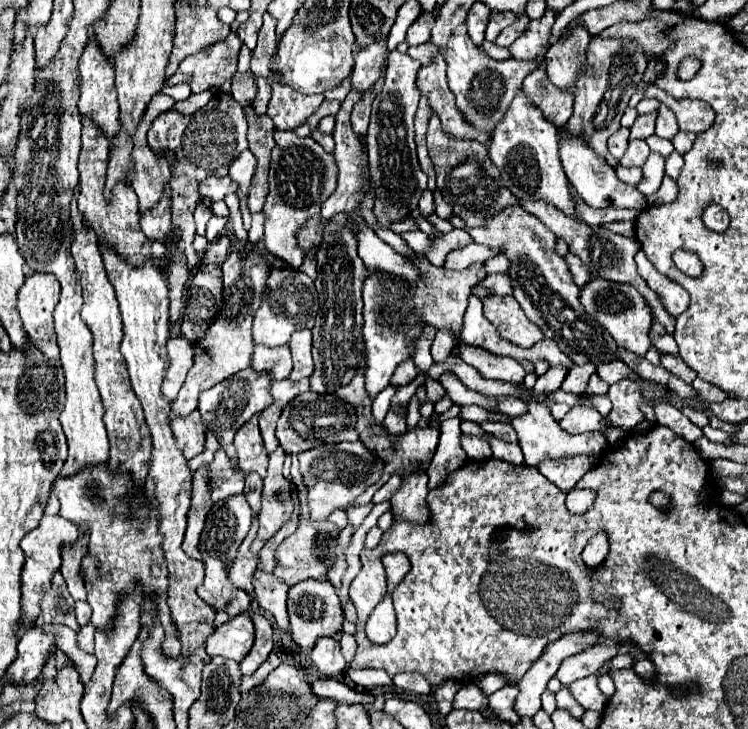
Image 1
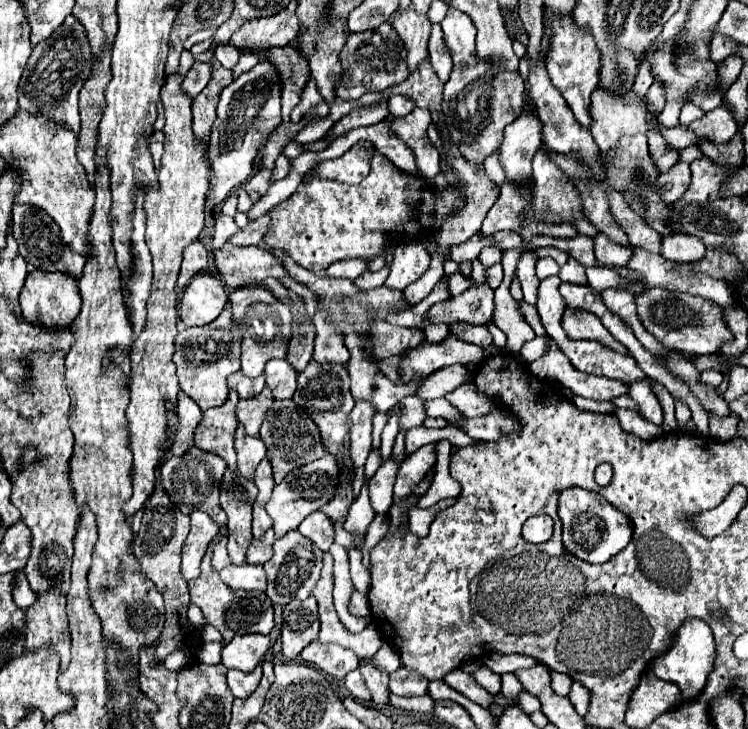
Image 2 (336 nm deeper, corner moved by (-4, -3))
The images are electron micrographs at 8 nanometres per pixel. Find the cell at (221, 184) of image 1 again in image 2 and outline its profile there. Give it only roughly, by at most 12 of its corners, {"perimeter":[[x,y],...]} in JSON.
{"perimeter":[[231,43],[216,46],[214,54],[226,69],[234,69],[240,57]]}

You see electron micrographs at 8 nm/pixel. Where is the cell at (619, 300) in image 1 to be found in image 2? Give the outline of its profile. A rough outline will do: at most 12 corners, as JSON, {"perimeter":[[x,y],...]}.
{"perimeter":[[666,289],[636,295],[644,329],[684,355],[732,339],[722,307]]}

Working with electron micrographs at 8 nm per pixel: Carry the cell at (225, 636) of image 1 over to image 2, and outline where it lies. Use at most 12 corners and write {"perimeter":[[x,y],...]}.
{"perimeter":[[236,635],[224,645],[228,669],[252,671],[264,659],[270,639]]}

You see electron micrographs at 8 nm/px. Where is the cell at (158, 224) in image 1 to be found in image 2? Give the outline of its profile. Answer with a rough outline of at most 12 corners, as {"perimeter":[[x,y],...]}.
{"perimeter":[[154,131],[150,153],[158,171],[164,153],[164,133]]}

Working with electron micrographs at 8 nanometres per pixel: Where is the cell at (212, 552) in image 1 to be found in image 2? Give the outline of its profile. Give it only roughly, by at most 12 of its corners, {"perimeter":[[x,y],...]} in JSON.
{"perimeter":[[212,539],[202,573],[188,581],[190,601],[228,643],[236,633],[268,635],[272,603],[240,593],[212,567]]}

